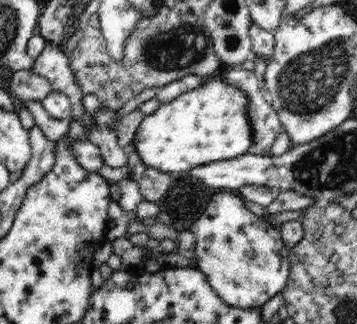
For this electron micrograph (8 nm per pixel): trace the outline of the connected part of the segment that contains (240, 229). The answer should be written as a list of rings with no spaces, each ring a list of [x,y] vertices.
[[[217,191],[209,201],[203,217],[195,221],[190,231],[195,237],[197,267],[206,275],[219,297],[235,307],[258,308],[285,287],[290,272],[289,251],[283,246],[276,227],[251,213],[245,202],[246,200],[239,197],[235,191]]]

